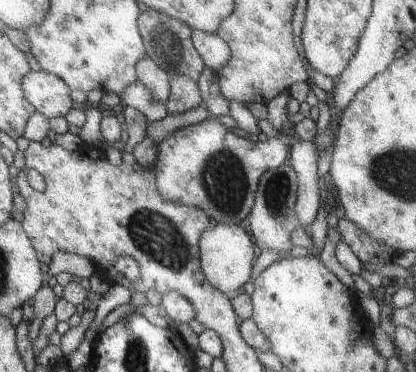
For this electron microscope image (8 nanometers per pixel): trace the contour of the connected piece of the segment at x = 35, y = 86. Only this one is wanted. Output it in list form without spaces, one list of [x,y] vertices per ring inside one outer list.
[[[30,71],[22,80],[26,99],[34,105],[36,112],[48,119],[64,117],[69,113],[73,101],[69,97],[69,87],[58,76]]]

